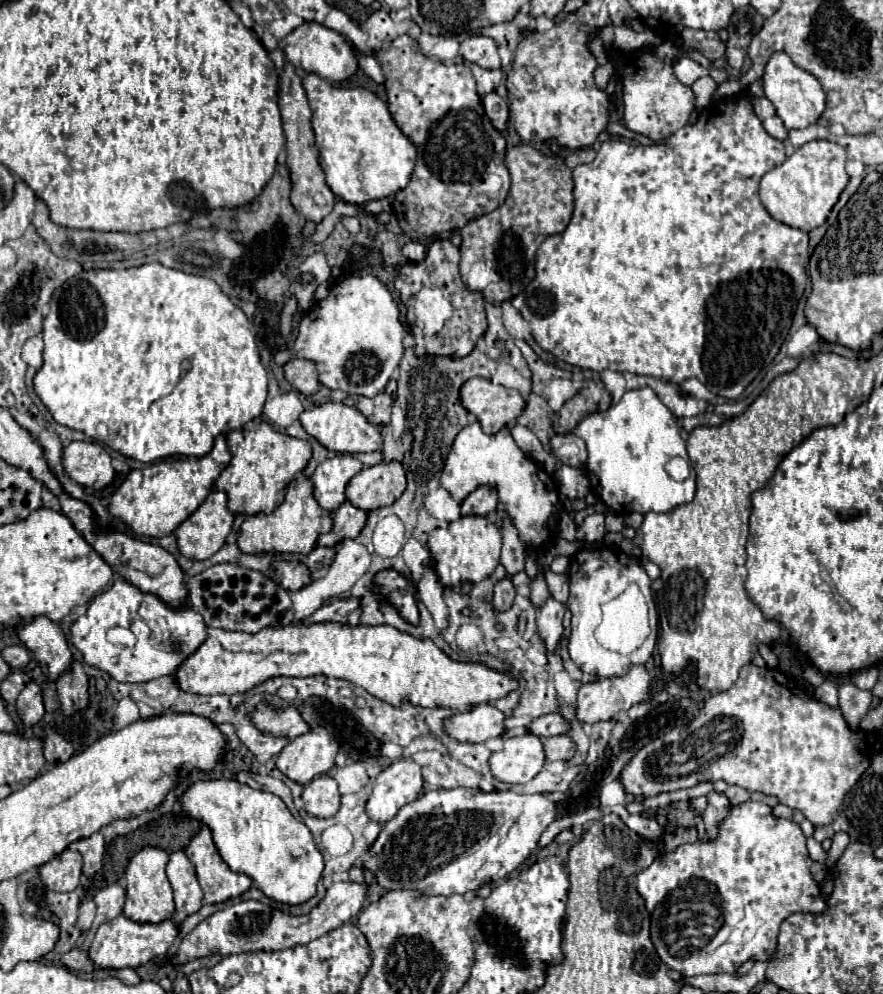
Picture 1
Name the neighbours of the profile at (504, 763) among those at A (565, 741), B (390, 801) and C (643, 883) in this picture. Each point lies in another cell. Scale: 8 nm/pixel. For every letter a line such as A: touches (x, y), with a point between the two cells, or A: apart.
A: touches (544, 751)
B: apart
C: apart

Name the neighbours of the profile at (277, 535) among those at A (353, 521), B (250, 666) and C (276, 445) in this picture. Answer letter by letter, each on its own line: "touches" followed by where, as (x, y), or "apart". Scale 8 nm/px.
A: touches (326, 531)
B: apart
C: touches (280, 503)

